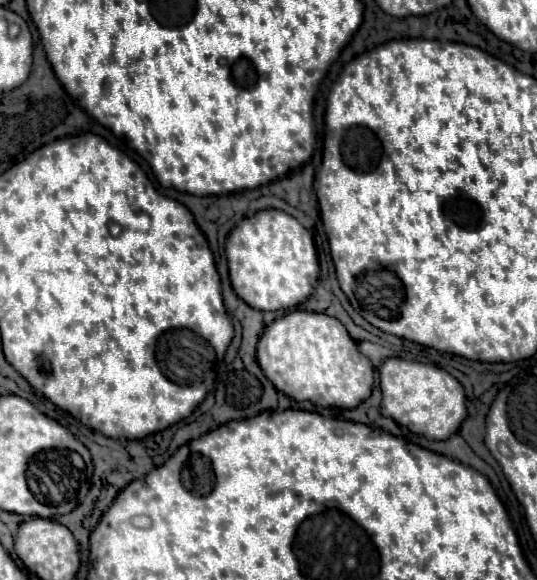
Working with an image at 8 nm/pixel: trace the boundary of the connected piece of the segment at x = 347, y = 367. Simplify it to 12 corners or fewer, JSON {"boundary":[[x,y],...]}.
{"boundary":[[289,312],[257,362],[289,398],[355,408],[375,370],[345,326]]}

